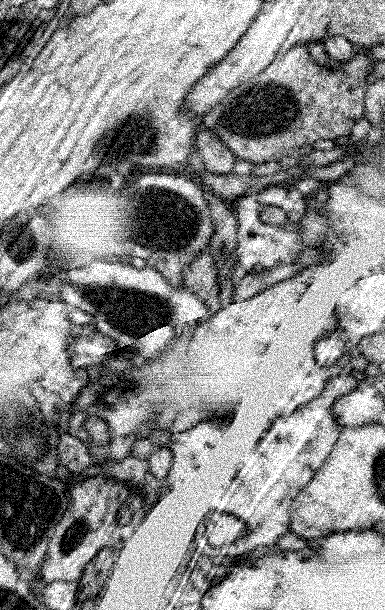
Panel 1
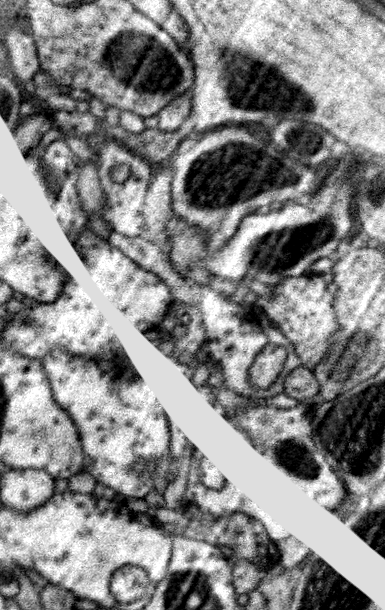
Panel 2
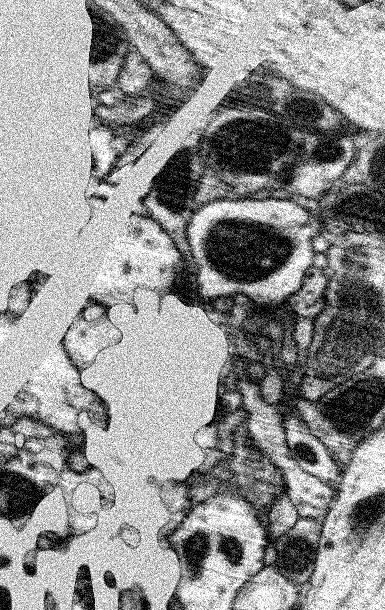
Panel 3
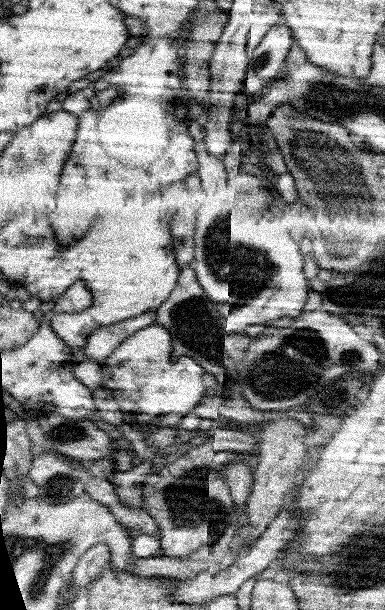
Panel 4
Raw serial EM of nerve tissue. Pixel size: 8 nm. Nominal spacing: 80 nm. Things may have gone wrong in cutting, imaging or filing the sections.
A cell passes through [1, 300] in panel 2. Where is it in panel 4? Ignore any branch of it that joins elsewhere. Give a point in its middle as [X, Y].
[5, 328]

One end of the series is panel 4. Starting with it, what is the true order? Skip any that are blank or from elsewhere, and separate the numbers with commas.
4, 3, 1, 2

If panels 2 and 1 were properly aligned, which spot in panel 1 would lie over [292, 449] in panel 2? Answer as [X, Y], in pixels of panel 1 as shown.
[81, 521]

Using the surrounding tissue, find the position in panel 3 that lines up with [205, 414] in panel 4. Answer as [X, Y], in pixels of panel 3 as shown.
[107, 106]

